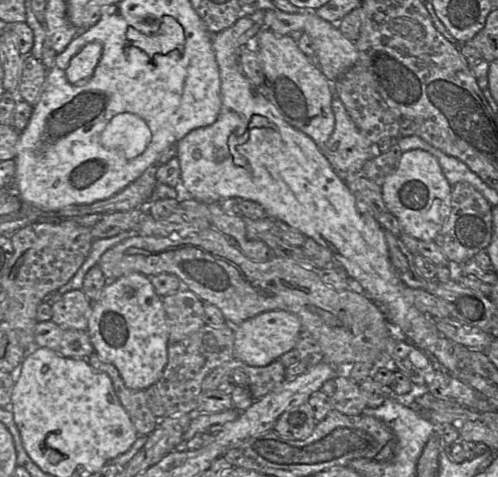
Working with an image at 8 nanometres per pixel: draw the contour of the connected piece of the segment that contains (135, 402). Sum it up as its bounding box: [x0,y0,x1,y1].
[88,351,159,436]

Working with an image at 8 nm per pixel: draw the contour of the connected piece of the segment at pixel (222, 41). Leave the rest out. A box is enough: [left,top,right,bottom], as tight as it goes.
[177,8,445,356]

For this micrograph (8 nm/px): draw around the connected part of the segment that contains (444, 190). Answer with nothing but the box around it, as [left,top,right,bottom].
[381,150,452,241]

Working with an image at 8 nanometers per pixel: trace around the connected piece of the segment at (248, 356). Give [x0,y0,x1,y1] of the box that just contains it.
[234,310,302,367]

